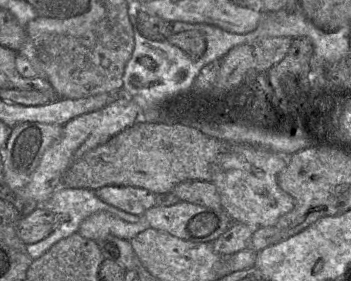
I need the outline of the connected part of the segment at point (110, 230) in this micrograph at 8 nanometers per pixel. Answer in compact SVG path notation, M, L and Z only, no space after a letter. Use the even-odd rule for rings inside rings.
M100 211L83 220L78 233L94 241L101 241L107 236L131 240L149 228L149 223L142 217L138 223L128 223L109 212Z

